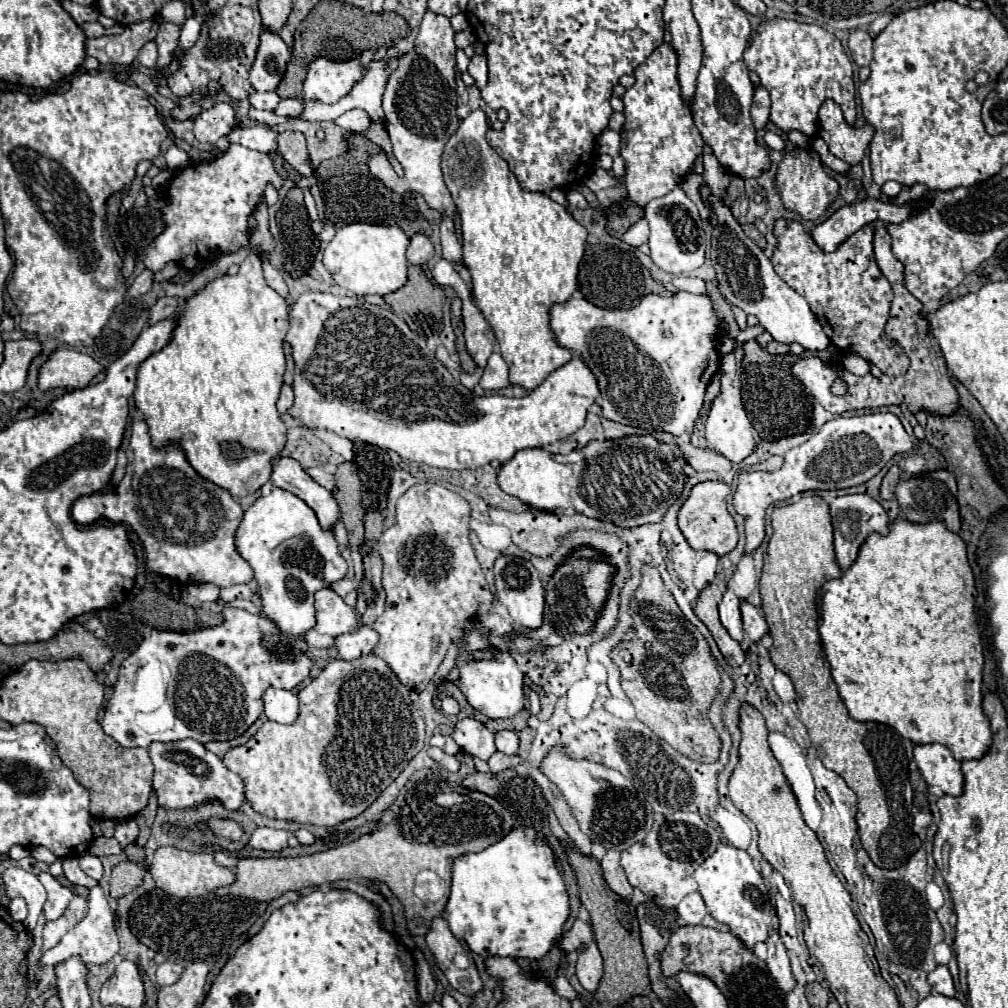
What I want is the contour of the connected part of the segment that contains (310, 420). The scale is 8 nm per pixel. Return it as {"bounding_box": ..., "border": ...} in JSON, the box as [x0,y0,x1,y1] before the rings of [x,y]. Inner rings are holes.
{"bounding_box":[286,291,600,469],"border":[[[308,291],[290,309],[290,329],[286,341],[294,349],[294,405],[288,413],[308,429],[328,429],[350,441],[392,449],[406,461],[420,461],[440,469],[478,469],[482,465],[510,461],[520,449],[548,447],[576,433],[586,419],[588,407],[600,395],[592,371],[574,357],[556,369],[546,381],[526,397],[476,395],[446,369],[426,347],[426,339],[412,333],[404,319],[390,309],[366,303],[358,297]]]}

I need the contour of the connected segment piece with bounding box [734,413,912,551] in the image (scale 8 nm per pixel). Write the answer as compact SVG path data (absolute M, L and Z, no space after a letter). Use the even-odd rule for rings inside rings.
M868 413L868 415L854 415L854 417L836 417L832 421L826 421L820 431L816 431L804 445L794 447L786 453L784 465L778 471L766 473L766 471L742 471L738 475L738 487L734 493L734 509L746 519L746 551L756 549L764 541L764 513L766 507L776 501L786 501L802 491L812 489L844 489L852 485L866 483L872 479L896 453L904 453L912 449L912 439L904 431L900 419L892 413Z

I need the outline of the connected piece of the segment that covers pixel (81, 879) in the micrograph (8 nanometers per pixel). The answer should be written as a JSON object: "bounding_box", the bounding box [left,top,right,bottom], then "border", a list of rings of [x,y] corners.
{"bounding_box":[62,857,98,889],"border":[[[64,857],[62,865],[64,865],[64,875],[66,875],[72,883],[84,885],[84,887],[88,887],[88,889],[92,889],[94,885],[98,885],[96,879],[88,877],[88,875],[78,867],[78,857]]]}

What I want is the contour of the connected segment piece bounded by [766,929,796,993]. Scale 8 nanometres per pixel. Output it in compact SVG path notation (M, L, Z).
M770 929L770 937L766 939L766 945L768 945L766 963L768 963L772 977L778 981L782 991L786 991L786 993L792 991L796 981L794 981L794 975L792 975L792 969L790 969L788 953L786 953L784 943L780 941L780 935L774 929Z

